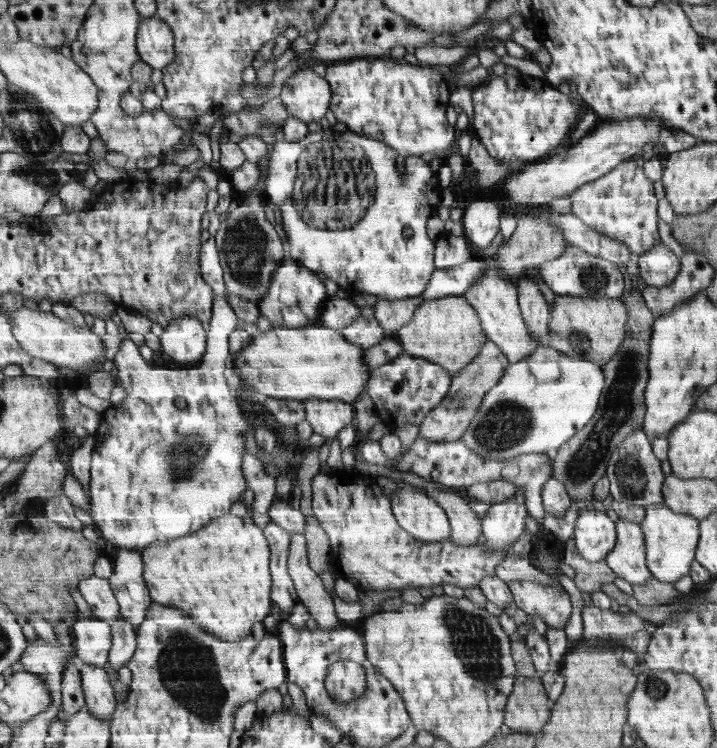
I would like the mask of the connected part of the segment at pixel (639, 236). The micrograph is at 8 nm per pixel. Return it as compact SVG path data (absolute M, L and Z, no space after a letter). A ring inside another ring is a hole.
M633 158L622 162L601 179L585 184L568 197L571 200L571 212L591 228L627 243L633 254L639 256L659 245L658 214L655 214L655 208L659 203L655 200L651 182L644 176L643 169Z

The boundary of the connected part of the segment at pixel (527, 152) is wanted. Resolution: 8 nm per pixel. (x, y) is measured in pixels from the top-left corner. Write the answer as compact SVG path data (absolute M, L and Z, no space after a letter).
M521 74L519 78L490 76L485 84L474 89L472 94L475 135L483 141L489 154L508 164L512 173L535 163L541 156L555 154L553 150L569 131L569 120L575 116L575 108L583 105L570 95L557 92L546 77L535 78Z

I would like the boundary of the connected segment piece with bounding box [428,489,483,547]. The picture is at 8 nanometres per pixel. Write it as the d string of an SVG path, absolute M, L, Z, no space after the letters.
M449 489L448 492L433 490L428 495L433 496L448 513L452 525L450 539L455 545L471 547L483 539L483 519L477 518L477 514L469 506L469 499L465 500L457 489Z

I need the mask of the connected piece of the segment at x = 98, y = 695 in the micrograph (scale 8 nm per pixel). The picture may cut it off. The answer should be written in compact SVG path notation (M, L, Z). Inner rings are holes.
M93 664L80 665L80 671L87 710L101 717L103 721L112 721L118 702L115 700L109 673L105 671L105 668Z

